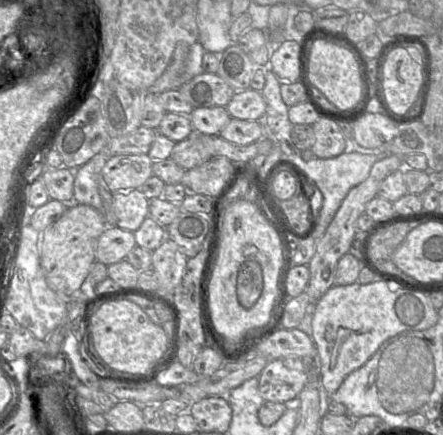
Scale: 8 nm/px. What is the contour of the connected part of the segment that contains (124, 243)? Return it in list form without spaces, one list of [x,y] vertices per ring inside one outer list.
[[[107,226],[97,240],[95,259],[106,266],[124,260],[136,246],[134,232]]]

